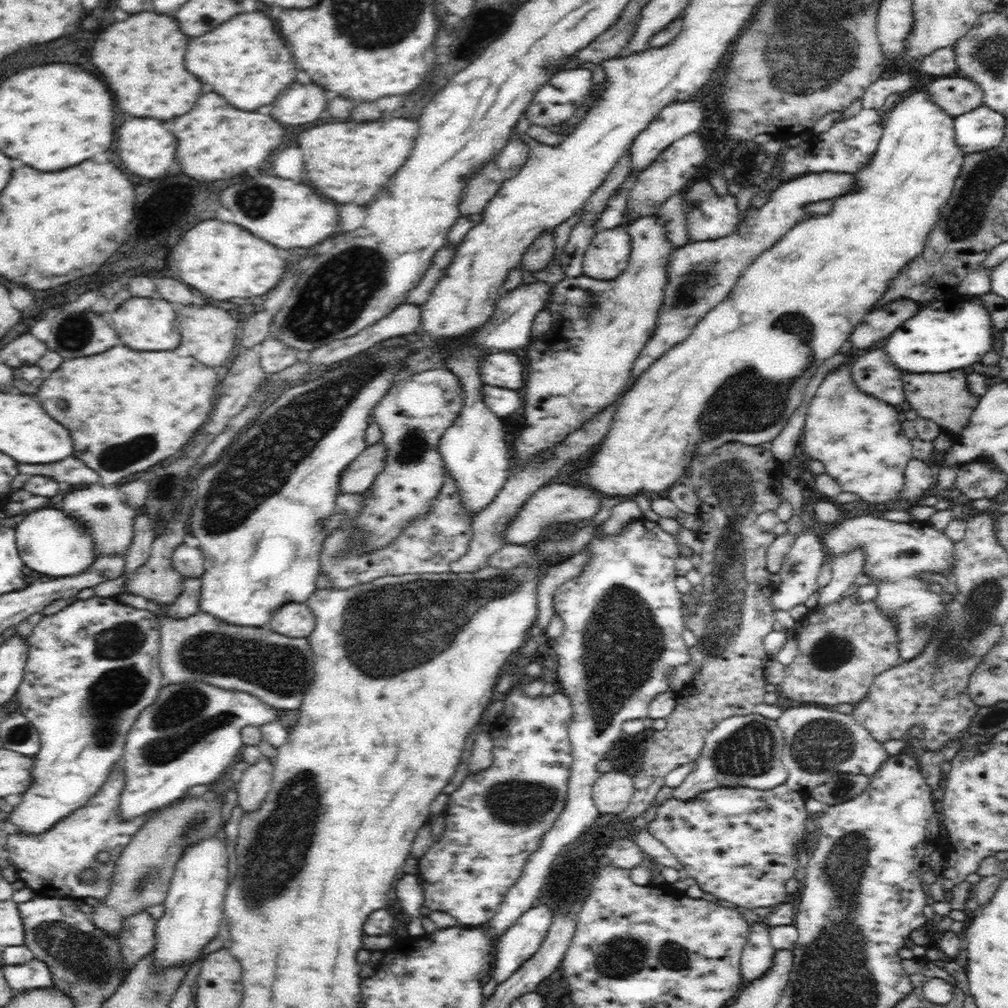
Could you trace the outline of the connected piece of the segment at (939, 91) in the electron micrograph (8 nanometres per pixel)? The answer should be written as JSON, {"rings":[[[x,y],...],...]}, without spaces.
{"rings":[[[936,77],[926,83],[931,100],[953,118],[983,105],[983,90],[970,78]]]}

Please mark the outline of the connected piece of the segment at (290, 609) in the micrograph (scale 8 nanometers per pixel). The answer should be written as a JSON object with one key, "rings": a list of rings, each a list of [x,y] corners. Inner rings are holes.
{"rings":[[[289,603],[272,616],[267,627],[289,638],[307,638],[314,631],[315,617],[306,603]]]}

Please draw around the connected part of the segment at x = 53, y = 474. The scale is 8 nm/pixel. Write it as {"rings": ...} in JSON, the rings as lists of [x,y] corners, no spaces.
{"rings":[[[74,456],[64,458],[60,462],[54,462],[54,464],[20,464],[18,468],[22,474],[30,474],[30,476],[42,474],[42,476],[54,478],[56,482],[68,482],[74,486],[98,482],[98,474]]]}

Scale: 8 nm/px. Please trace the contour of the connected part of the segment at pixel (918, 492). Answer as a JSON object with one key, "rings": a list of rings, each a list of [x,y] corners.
{"rings":[[[912,458],[908,461],[904,470],[904,481],[902,492],[896,500],[908,502],[908,500],[917,500],[932,486],[934,474],[930,471],[930,466],[924,460]]]}

